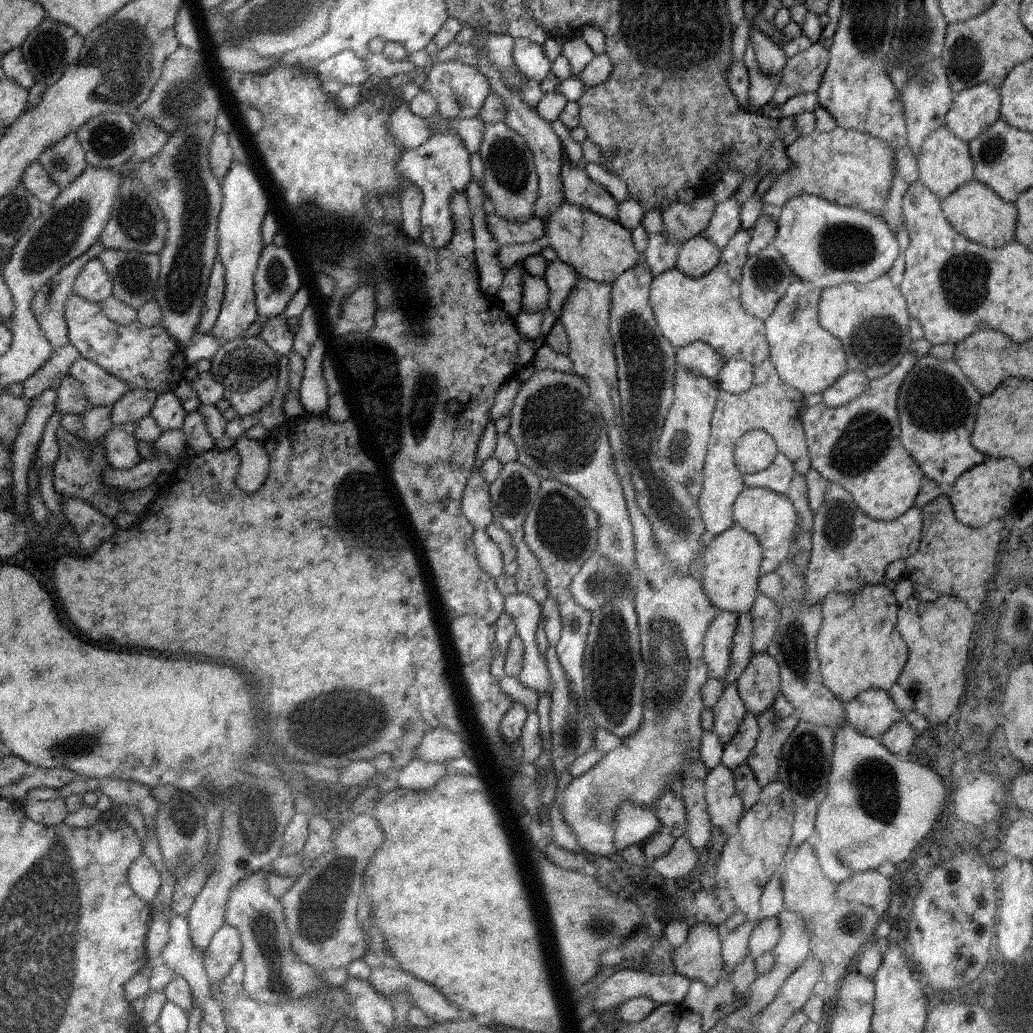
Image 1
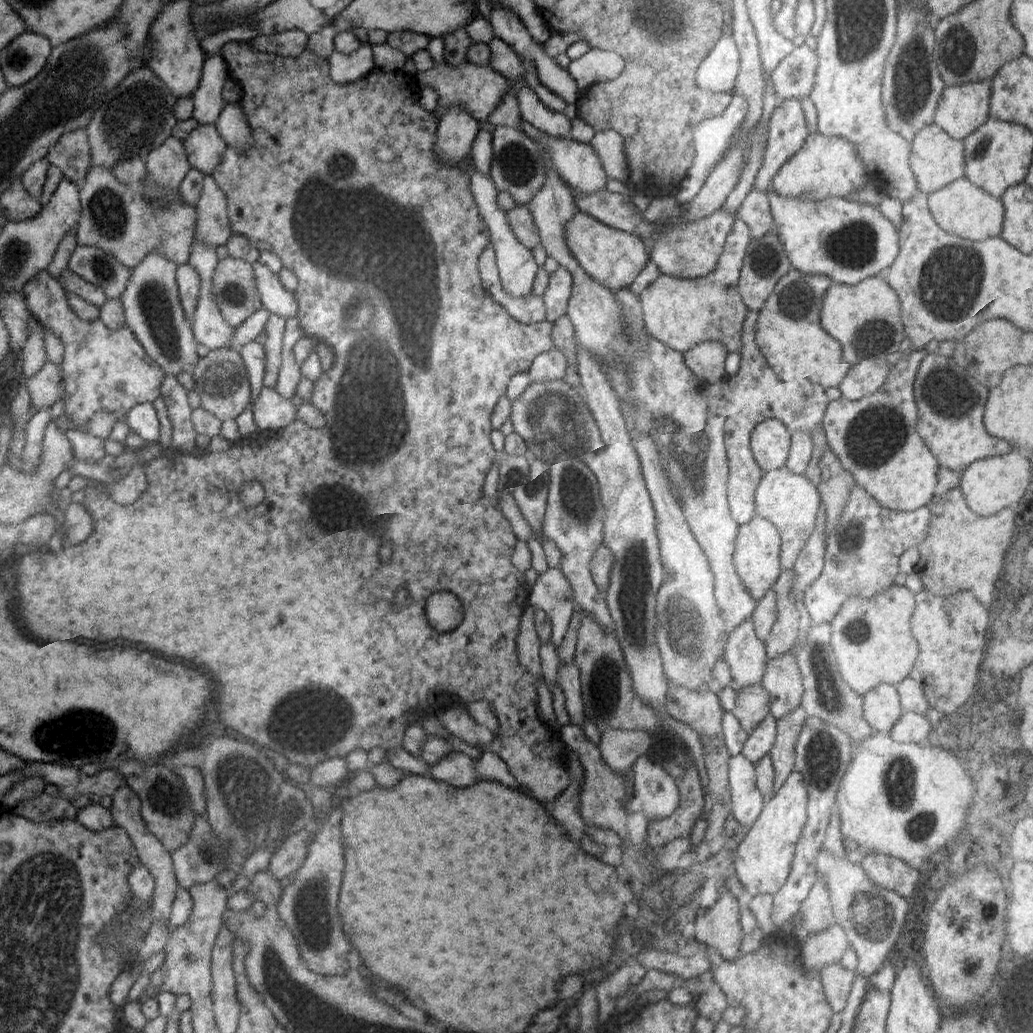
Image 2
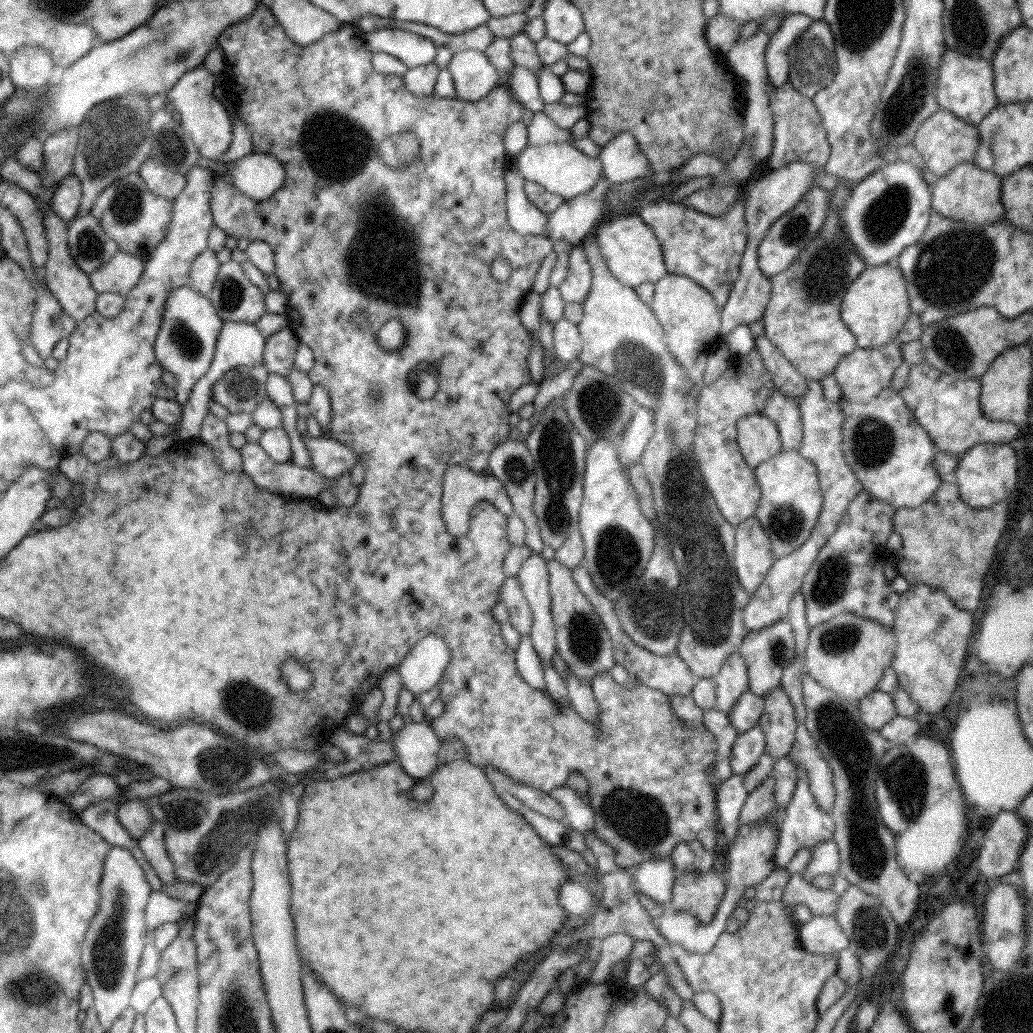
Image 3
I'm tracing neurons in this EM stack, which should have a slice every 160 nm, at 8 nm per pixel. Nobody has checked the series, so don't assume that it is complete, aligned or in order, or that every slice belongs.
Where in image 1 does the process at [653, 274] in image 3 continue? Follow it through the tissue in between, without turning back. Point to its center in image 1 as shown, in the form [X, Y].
[600, 250]

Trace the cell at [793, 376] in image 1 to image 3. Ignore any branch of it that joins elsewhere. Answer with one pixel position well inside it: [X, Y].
[803, 321]

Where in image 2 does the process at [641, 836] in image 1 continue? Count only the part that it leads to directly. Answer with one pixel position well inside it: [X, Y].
[658, 796]

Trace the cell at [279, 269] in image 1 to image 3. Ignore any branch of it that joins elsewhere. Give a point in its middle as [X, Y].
[238, 301]

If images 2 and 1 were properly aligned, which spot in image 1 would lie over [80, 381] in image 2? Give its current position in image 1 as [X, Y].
[100, 373]

